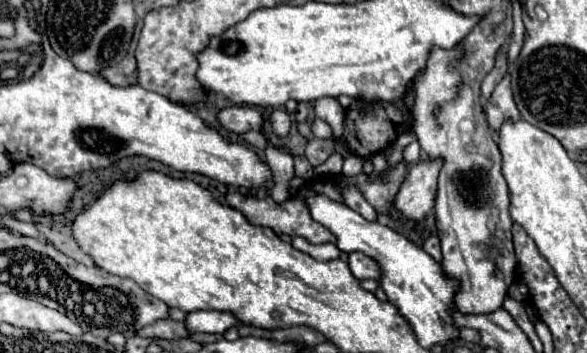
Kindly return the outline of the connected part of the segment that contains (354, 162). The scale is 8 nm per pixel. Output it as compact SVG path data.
M351 155L344 160L342 170L344 170L344 174L358 174L362 172L363 162L361 157Z

